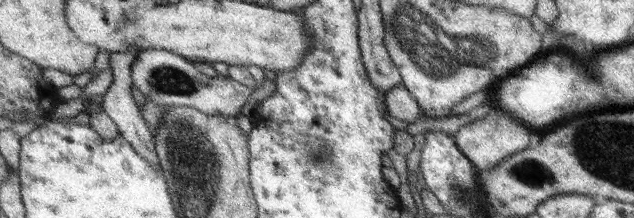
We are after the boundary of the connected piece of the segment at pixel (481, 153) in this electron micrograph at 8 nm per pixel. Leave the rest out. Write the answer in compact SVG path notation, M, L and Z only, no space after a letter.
M493 108L485 118L481 116L481 120L462 126L453 138L477 171L483 172L493 169L507 157L525 150L531 142L532 133L532 130L523 125L521 121L517 121L515 117L511 117L501 109Z

